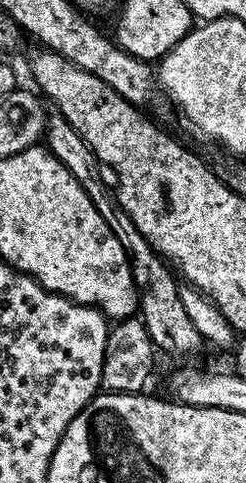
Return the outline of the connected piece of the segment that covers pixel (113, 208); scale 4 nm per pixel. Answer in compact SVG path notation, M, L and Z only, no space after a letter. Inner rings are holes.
M57 112L47 119L44 142L47 149L50 149L77 178L77 182L84 188L84 192L88 193L89 199L95 205L96 212L100 212L100 216L112 229L116 240L120 240L120 246L124 248L126 257L130 260L130 270L133 272L134 284L139 290L138 310L155 347L159 351L164 350L172 354L188 354L200 346L203 347L202 336L196 330L190 317L188 317L182 299L180 299L180 284L175 273L161 258L161 255L157 254L151 245L144 240L143 234L133 224L131 217L124 212L115 189L108 180L108 183L106 182L102 174L104 170L101 162L91 152L90 146Z

